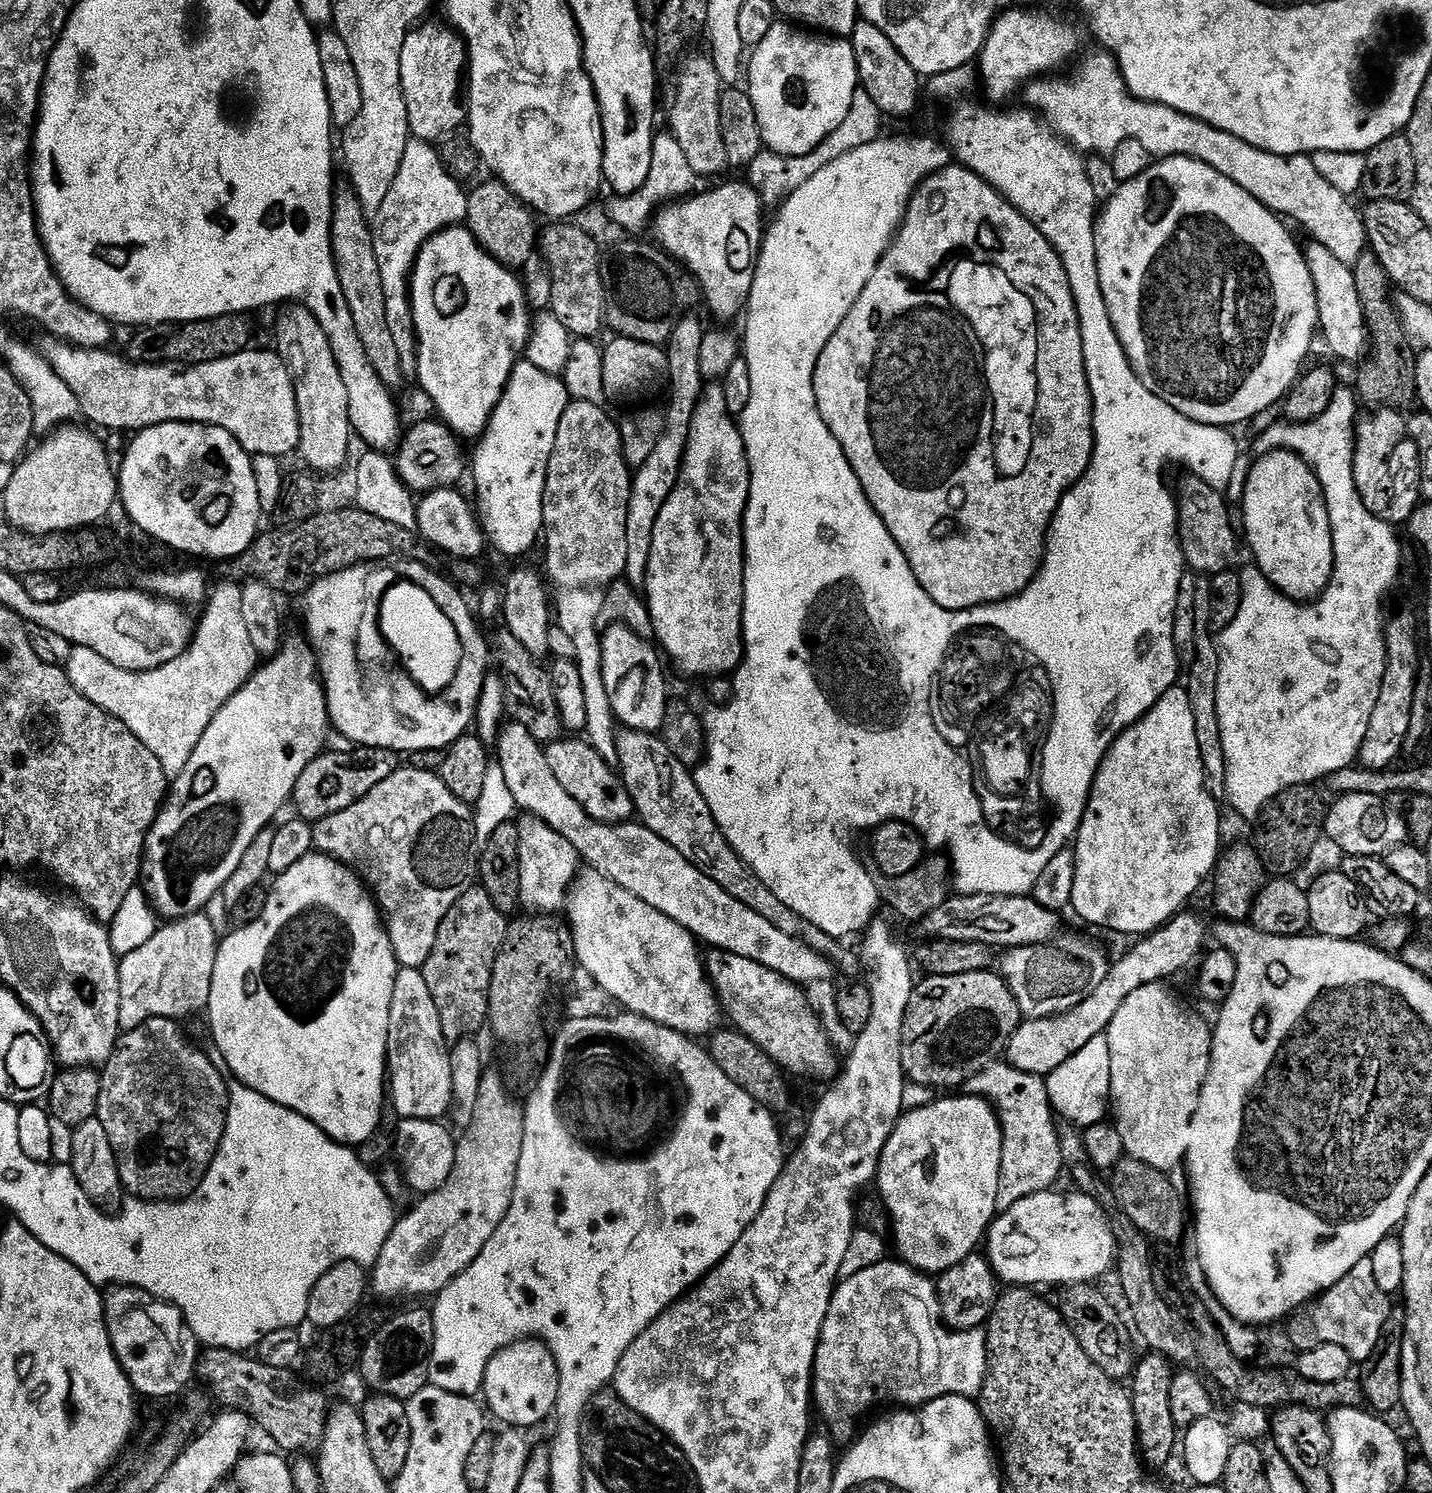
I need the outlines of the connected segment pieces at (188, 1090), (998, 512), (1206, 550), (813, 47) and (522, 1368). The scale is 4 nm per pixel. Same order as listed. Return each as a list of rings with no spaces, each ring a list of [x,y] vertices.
[[[150,1018],[142,1026],[134,1030],[124,1032],[121,1035],[116,1052],[107,1064],[102,1068],[102,1079],[100,1081],[100,1097],[98,1098],[98,1110],[95,1118],[100,1120],[102,1127],[106,1130],[106,1135],[110,1140],[110,1146],[116,1155],[118,1174],[121,1176],[123,1191],[129,1197],[138,1200],[150,1200],[153,1202],[175,1202],[191,1197],[199,1189],[200,1184],[204,1181],[204,1176],[210,1170],[214,1162],[217,1150],[220,1149],[220,1143],[226,1130],[228,1121],[228,1085],[229,1081],[224,1080],[225,1073],[212,1065],[212,1060],[200,1048],[195,1048],[188,1041],[186,1033],[180,1029],[181,1025],[174,1020],[166,1018]]]
[[[941,167],[933,176],[926,177],[920,183],[920,187],[916,189],[916,193],[912,195],[904,221],[901,222],[896,235],[892,237],[891,248],[878,262],[870,282],[866,282],[866,290],[862,290],[862,294],[858,294],[858,302],[854,302],[850,314],[846,314],[842,326],[838,326],[838,330],[834,330],[834,338],[830,338],[830,342],[826,342],[826,350],[822,350],[822,354],[818,358],[814,370],[814,394],[816,395],[816,409],[820,411],[820,417],[824,419],[824,424],[828,427],[830,434],[840,444],[844,457],[848,459],[848,465],[860,479],[860,485],[864,488],[864,494],[871,502],[872,509],[879,514],[886,530],[892,535],[904,557],[908,559],[912,573],[916,575],[916,580],[922,590],[938,607],[945,608],[948,612],[960,613],[966,612],[970,608],[983,608],[985,604],[999,604],[1012,599],[1018,593],[1024,592],[1026,586],[1030,586],[1030,582],[1040,571],[1048,530],[1052,526],[1052,519],[1056,516],[1058,506],[1064,495],[1086,474],[1092,461],[1092,395],[1088,389],[1088,379],[1084,369],[1080,319],[1076,313],[1076,303],[1068,286],[1064,268],[1060,265],[1060,257],[1054,253],[1048,241],[1041,237],[1035,225],[1029,223],[991,185],[985,183],[966,167],[953,167]]]
[[[1192,482],[1192,485],[1184,493],[1179,493],[1178,496],[1178,511],[1180,513],[1178,535],[1180,537],[1180,549],[1184,552],[1185,565],[1193,573],[1202,574],[1205,572],[1205,577],[1208,578],[1229,571],[1231,564],[1228,563],[1231,562],[1232,555],[1236,552],[1236,538],[1232,534],[1232,520],[1228,517],[1228,508],[1224,505],[1223,499],[1225,497],[1221,493],[1205,487],[1200,482]]]
[[[777,22],[773,24],[770,34],[766,34],[766,38],[751,49],[750,56],[752,61],[748,64],[746,91],[752,99],[760,139],[767,151],[769,148],[782,158],[810,154],[810,150],[818,147],[827,136],[834,134],[834,130],[838,130],[838,126],[842,126],[846,114],[850,114],[850,102],[854,102],[854,94],[861,87],[856,51],[852,49],[851,39],[821,38],[791,23]]]
[[[529,1338],[504,1348],[486,1366],[483,1396],[487,1411],[491,1415],[493,1412],[504,1426],[516,1430],[529,1430],[542,1423],[551,1412],[553,1415],[560,1399],[560,1371],[548,1345]]]

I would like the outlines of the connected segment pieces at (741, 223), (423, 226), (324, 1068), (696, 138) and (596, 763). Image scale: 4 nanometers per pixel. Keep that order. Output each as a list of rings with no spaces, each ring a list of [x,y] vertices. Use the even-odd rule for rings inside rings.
[[[724,184],[713,192],[702,192],[681,199],[679,202],[669,203],[657,211],[654,217],[656,240],[674,259],[684,260],[685,266],[696,275],[709,310],[720,320],[732,320],[745,311],[754,282],[756,258],[762,243],[762,224],[760,228],[758,208],[760,200],[746,184]]]
[[[409,139],[390,194],[374,217],[372,245],[382,274],[382,290],[386,294],[387,335],[400,355],[400,364],[408,370],[416,367],[416,329],[412,327],[410,277],[416,256],[427,240],[445,229],[460,226],[468,218],[468,192],[461,181],[444,169],[439,151],[425,140]]]
[[[309,854],[306,858],[302,858],[302,862],[296,862],[290,870],[279,873],[275,877],[276,880],[272,884],[272,893],[268,896],[268,901],[264,904],[264,909],[260,912],[260,917],[253,924],[248,924],[245,928],[240,928],[237,932],[229,931],[227,935],[219,941],[216,950],[216,961],[214,962],[214,978],[210,982],[210,998],[206,1009],[206,1017],[208,1016],[208,1028],[212,1031],[212,1040],[216,1043],[216,1048],[220,1051],[220,1056],[224,1059],[223,1067],[229,1073],[233,1072],[235,1079],[239,1083],[245,1084],[246,1087],[254,1089],[258,1094],[262,1094],[266,1098],[270,1098],[276,1104],[280,1104],[283,1108],[290,1109],[291,1112],[297,1112],[299,1116],[304,1116],[310,1122],[314,1122],[327,1134],[331,1140],[335,1140],[337,1144],[345,1146],[361,1146],[372,1137],[375,1137],[377,1129],[381,1125],[381,1116],[386,1109],[386,1061],[388,1059],[388,1027],[390,1026],[390,1006],[394,998],[394,984],[396,982],[396,974],[398,965],[396,955],[392,949],[392,943],[388,937],[388,929],[385,921],[382,919],[382,913],[369,889],[363,880],[348,867],[347,864],[341,864],[339,860],[334,860],[330,856],[323,854]]]
[[[692,56],[681,66],[676,93],[672,96],[672,109],[668,112],[668,124],[672,127],[669,128],[670,135],[676,139],[678,146],[682,146],[682,154],[697,178],[718,175],[720,171],[725,171],[728,162],[720,125],[720,72],[705,56]]]
[[[562,738],[545,747],[545,756],[559,785],[590,819],[617,826],[633,819],[632,798],[621,783],[621,777],[605,763],[590,743],[583,739],[580,741],[580,738]]]

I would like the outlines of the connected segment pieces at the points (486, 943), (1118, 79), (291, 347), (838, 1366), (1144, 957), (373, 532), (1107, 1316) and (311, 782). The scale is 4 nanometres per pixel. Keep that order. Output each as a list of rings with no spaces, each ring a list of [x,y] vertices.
[[[473,886],[446,914],[440,923],[438,938],[430,958],[424,963],[423,973],[426,986],[430,986],[430,994],[434,998],[434,1006],[438,1006],[438,1018],[442,1022],[444,1036],[449,1042],[457,1042],[475,1037],[480,1027],[485,1027],[488,1018],[488,995],[490,994],[490,978],[494,970],[494,962],[504,945],[508,933],[509,921],[490,902],[490,894],[482,886]]]
[[[1107,55],[1104,56],[1090,57],[1073,74],[1072,80],[1041,78],[1023,89],[1025,102],[1044,115],[1043,123],[1057,137],[1084,154],[1111,154],[1121,140],[1137,140],[1152,158],[1187,156],[1199,160],[1221,172],[1227,180],[1233,180],[1247,196],[1252,196],[1269,212],[1297,220],[1316,239],[1313,241],[1334,254],[1338,262],[1355,265],[1357,258],[1366,251],[1363,223],[1348,213],[1345,197],[1325,183],[1308,156],[1271,156],[1269,152],[1260,152],[1161,104],[1145,104],[1143,100],[1128,95],[1119,67]]]
[[[288,306],[281,312],[284,313],[276,324],[274,348],[291,372],[292,384],[296,387],[296,406],[300,423],[298,456],[309,464],[307,467],[313,473],[339,473],[339,468],[348,460],[348,447],[351,446],[352,440],[354,441],[354,433],[350,422],[346,385],[342,383],[342,374],[338,374],[334,350],[330,350],[330,342],[318,318],[314,318],[308,308]]]
[[[886,1258],[878,1266],[870,1266],[870,1270],[854,1274],[854,1278],[841,1279],[822,1322],[816,1364],[812,1367],[812,1400],[815,1411],[817,1408],[824,1419],[828,1436],[837,1445],[851,1445],[861,1427],[860,1419],[883,1404],[896,1404],[892,1406],[904,1410],[919,1410],[943,1396],[955,1394],[976,1398],[984,1390],[984,1379],[988,1373],[987,1331],[978,1327],[971,1332],[957,1333],[954,1338],[956,1356],[947,1356],[940,1345],[940,1332],[936,1329],[938,1320],[934,1315],[934,1310],[940,1306],[937,1285],[933,1281],[931,1284],[925,1273],[893,1260]]]
[[[1189,910],[1181,911],[1180,915],[1173,916],[1162,928],[1137,939],[1136,944],[1120,961],[1113,963],[1108,969],[1106,978],[1098,985],[1098,990],[1090,994],[1078,1006],[1074,1006],[1069,1012],[1063,1012],[1060,1016],[1050,1016],[1047,1020],[1025,1019],[1010,1038],[1006,1049],[1006,1060],[1016,1071],[1030,1076],[1041,1078],[1048,1077],[1062,1062],[1066,1062],[1086,1042],[1107,1033],[1114,1014],[1118,1014],[1118,1006],[1134,994],[1134,990],[1142,990],[1151,984],[1168,982],[1171,976],[1184,972],[1192,963],[1197,963],[1196,955],[1204,944],[1206,928],[1204,924]]]
[[[350,507],[342,513],[319,513],[291,530],[276,530],[273,536],[257,535],[256,541],[242,555],[227,561],[227,579],[232,582],[260,580],[277,594],[303,597],[314,582],[347,568],[373,566],[391,556],[416,558],[420,548],[411,532],[376,518],[374,514]]]
[[[1068,1286],[1063,1289],[1064,1297],[1058,1303],[1060,1317],[1078,1338],[1078,1346],[1110,1379],[1124,1382],[1133,1375],[1134,1359],[1132,1360],[1132,1336],[1125,1317],[1116,1313],[1116,1308],[1096,1289],[1096,1286]]]
[[[332,750],[317,756],[314,762],[310,762],[310,766],[306,766],[306,770],[302,770],[291,799],[295,815],[299,819],[315,822],[324,820],[330,814],[338,814],[354,806],[354,802],[366,798],[366,794],[370,794],[374,786],[386,782],[396,773],[397,753],[387,750],[364,750],[359,754],[361,756],[352,756],[351,751]]]

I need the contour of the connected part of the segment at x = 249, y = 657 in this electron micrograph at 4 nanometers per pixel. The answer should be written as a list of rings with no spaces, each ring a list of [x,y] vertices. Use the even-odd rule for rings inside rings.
[[[223,582],[211,589],[210,595],[203,605],[204,617],[198,620],[192,639],[192,646],[174,662],[166,662],[166,666],[155,668],[150,672],[127,672],[120,670],[106,662],[101,655],[94,650],[73,647],[66,665],[66,671],[70,682],[79,690],[94,706],[98,706],[104,712],[109,712],[116,720],[121,720],[127,728],[162,762],[162,770],[169,782],[177,780],[186,770],[186,762],[190,762],[190,754],[194,754],[194,746],[202,742],[202,734],[206,734],[206,726],[218,710],[222,710],[230,698],[234,698],[244,683],[252,677],[252,673],[258,667],[258,657],[254,650],[254,642],[250,642],[250,633],[246,630],[246,622],[242,622],[242,594],[239,585]]]

